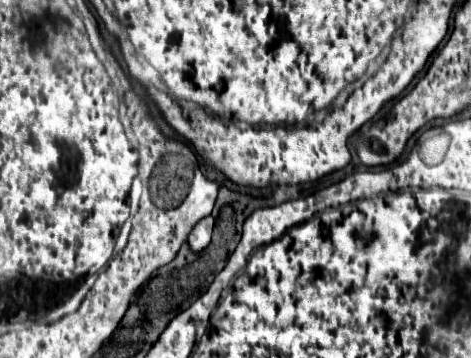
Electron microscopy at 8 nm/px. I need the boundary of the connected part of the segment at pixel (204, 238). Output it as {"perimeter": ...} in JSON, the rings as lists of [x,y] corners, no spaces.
{"perimeter":[[[204,217],[202,221],[198,221],[190,235],[188,235],[188,245],[194,253],[200,253],[202,249],[208,247],[210,243],[210,237],[212,237],[212,227],[214,227],[214,219],[212,217]]]}

